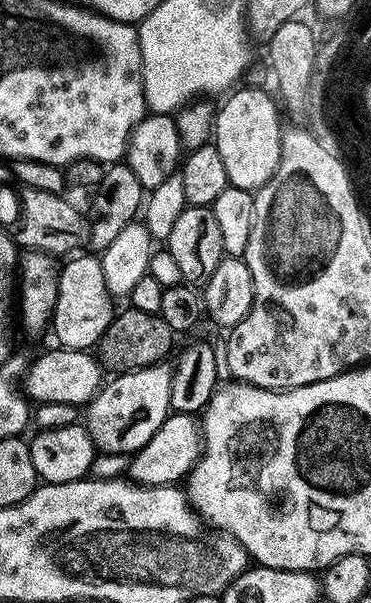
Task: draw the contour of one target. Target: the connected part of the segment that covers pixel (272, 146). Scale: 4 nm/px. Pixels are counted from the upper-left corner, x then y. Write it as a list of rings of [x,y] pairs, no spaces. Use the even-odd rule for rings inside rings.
[[[255,87],[239,90],[232,90],[226,96],[227,104],[216,110],[213,146],[221,153],[221,161],[225,161],[228,184],[254,193],[275,176],[281,157],[284,128],[279,125],[281,111],[274,98],[271,100],[265,92]]]

